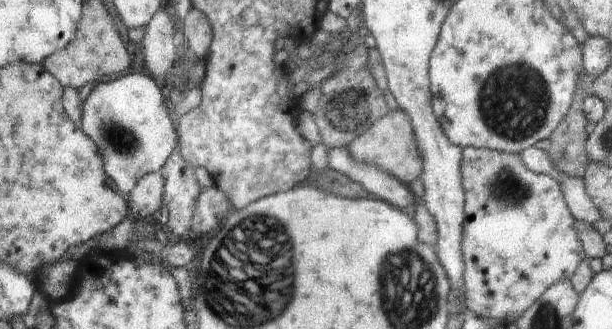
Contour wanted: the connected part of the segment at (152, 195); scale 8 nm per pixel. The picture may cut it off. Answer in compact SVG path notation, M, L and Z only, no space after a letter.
M159 172L148 173L138 179L126 196L129 208L138 219L145 219L163 206L164 181Z

